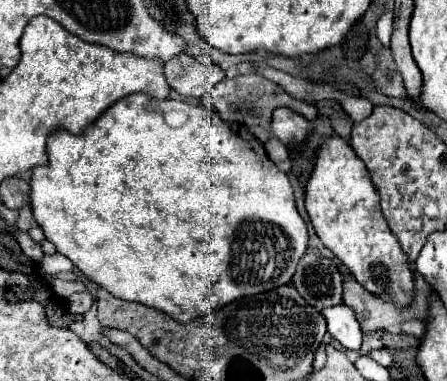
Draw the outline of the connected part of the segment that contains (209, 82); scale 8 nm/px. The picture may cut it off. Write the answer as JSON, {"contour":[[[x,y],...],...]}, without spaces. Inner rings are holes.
{"contour":[[[179,55],[165,63],[165,77],[177,93],[203,99],[219,81],[223,81],[225,73],[219,65],[203,65],[189,55]]]}

